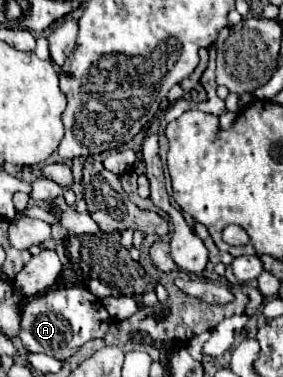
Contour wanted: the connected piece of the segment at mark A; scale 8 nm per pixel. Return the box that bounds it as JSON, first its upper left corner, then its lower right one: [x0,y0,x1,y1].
[19,287,113,361]

